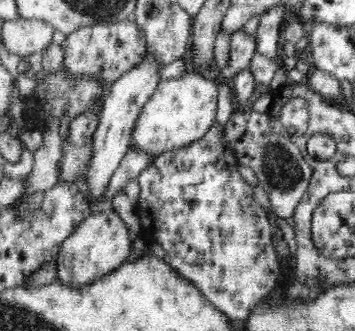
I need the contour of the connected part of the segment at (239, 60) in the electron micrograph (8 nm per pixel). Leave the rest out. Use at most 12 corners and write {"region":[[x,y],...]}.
{"region":[[235,31],[230,35],[228,61],[221,78],[249,69],[256,54],[255,37]]}

